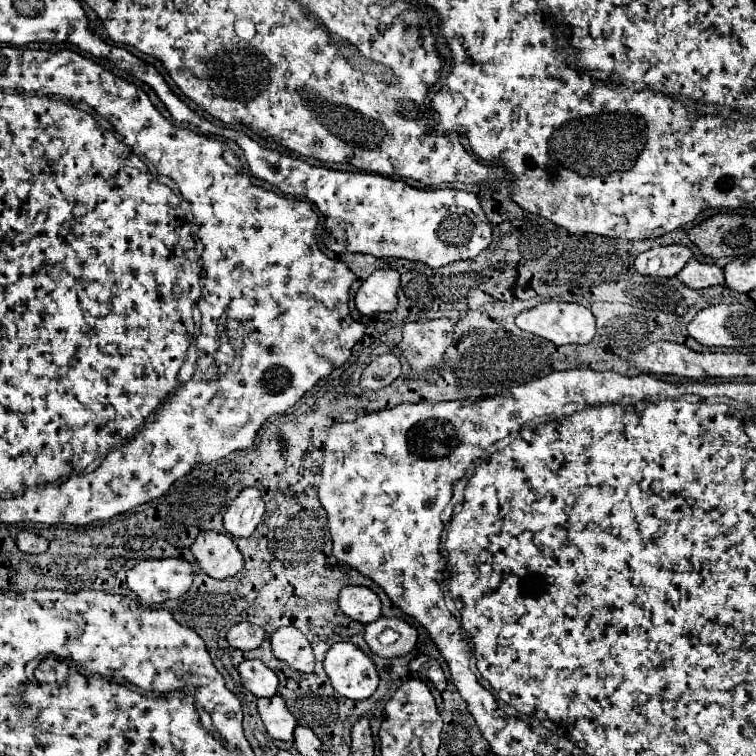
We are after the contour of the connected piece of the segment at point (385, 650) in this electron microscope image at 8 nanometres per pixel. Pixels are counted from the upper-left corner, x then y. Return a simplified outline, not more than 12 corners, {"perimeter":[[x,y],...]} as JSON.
{"perimeter":[[379,617],[365,641],[379,657],[403,657],[417,629],[403,619]]}

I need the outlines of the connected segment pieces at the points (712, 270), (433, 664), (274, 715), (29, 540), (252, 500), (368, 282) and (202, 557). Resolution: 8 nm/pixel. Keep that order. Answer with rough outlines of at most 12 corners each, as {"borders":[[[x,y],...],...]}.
{"borders":[[[691,259],[677,279],[701,289],[723,285],[723,269]],[[419,655],[409,669],[429,679],[437,691],[445,691],[447,681],[433,657]],[[281,695],[257,699],[273,739],[293,741],[297,721]],[[25,531],[17,535],[23,553],[39,555],[47,551],[47,539]],[[247,487],[227,509],[231,537],[249,537],[261,523],[261,491]],[[377,269],[359,287],[361,315],[395,311],[399,273]],[[201,531],[191,553],[213,579],[243,569],[237,543]]]}

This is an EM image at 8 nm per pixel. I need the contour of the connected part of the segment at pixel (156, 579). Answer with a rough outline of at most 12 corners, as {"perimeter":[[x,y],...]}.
{"perimeter":[[179,557],[149,559],[127,573],[141,603],[177,599],[193,583]]}

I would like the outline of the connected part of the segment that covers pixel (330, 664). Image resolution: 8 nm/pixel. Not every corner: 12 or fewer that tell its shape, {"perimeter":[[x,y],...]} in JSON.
{"perimeter":[[335,643],[323,665],[333,689],[363,701],[377,689],[373,661]]}

